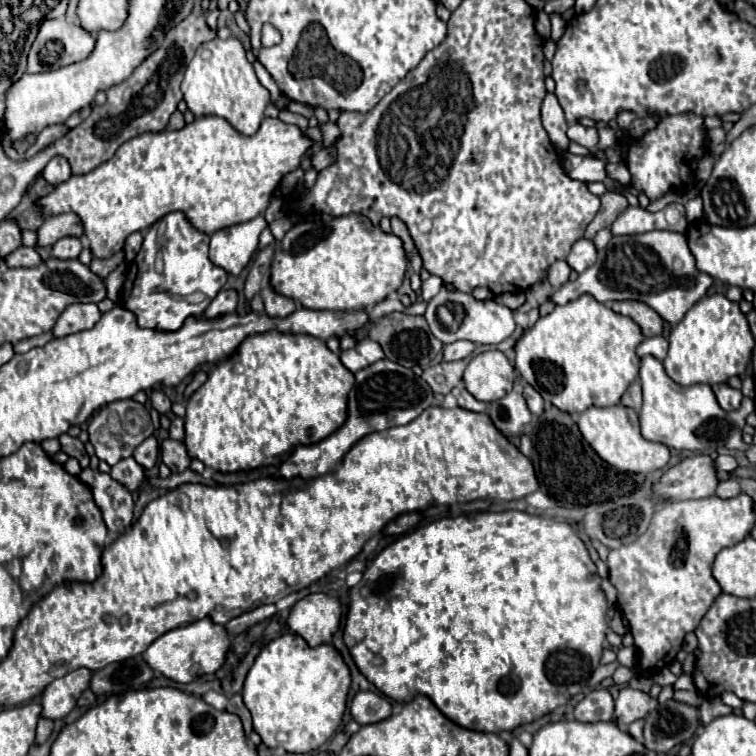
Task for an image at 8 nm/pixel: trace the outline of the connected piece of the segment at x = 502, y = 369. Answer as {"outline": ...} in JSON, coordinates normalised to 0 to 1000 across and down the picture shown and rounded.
{"outline":[[[642,464],[628,470],[612,496],[615,515],[634,530],[657,530],[668,525],[681,501],[681,488],[663,464]]]}

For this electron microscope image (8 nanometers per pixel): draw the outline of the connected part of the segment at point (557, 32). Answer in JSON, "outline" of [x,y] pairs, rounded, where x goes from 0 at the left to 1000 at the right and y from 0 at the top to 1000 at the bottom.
{"outline":[[[735,17],[728,19],[729,25],[729,52],[737,57],[747,42],[749,29]]]}

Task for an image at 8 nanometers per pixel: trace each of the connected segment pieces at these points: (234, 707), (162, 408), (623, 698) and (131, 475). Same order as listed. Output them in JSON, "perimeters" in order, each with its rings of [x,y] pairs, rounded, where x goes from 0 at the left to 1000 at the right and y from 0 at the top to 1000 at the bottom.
{"perimeters":[[[[311,917],[311,919],[303,925],[300,940],[303,940],[303,943],[311,943],[311,946],[319,948],[319,954],[321,954],[321,964],[324,964],[327,972],[335,967],[335,962],[332,962],[332,943],[329,943],[329,938],[324,935],[324,930],[321,930],[321,925],[319,925],[316,917]]],[[[202,517],[202,522],[200,522],[200,536],[202,536],[205,544],[210,544],[213,549],[218,549],[218,546],[226,544],[226,530],[224,530],[213,517]]],[[[824,909],[813,925],[813,954],[819,962],[832,962],[837,954],[858,946],[869,933],[869,925],[858,917]]],[[[176,604],[160,607],[155,615],[147,618],[144,628],[171,649],[181,649],[192,636],[192,620],[184,612],[179,612]]]]}

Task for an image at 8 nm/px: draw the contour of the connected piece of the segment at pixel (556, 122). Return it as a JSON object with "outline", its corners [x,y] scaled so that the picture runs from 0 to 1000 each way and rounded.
{"outline":[[[724,123],[718,131],[718,142],[716,142],[716,155],[718,155],[718,168],[726,176],[729,189],[734,192],[734,197],[739,202],[747,202],[753,194],[753,184],[747,179],[750,173],[750,160],[745,152],[745,144],[734,128],[734,123]]]}

